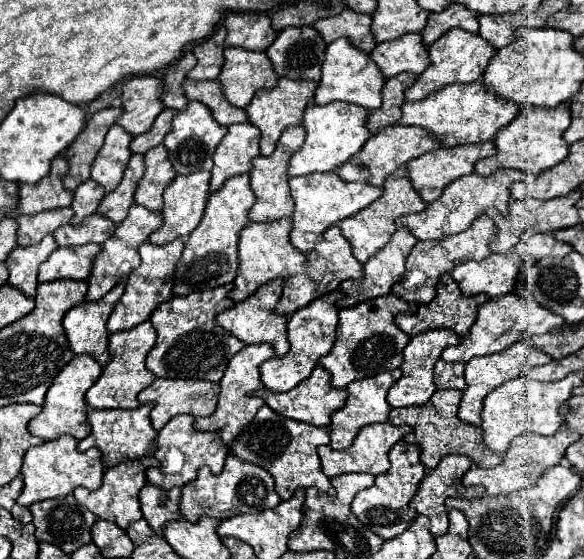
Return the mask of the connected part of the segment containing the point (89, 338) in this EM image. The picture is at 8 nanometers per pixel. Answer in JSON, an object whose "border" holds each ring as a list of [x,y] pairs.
{"border":[[[116,285],[100,301],[84,301],[72,307],[62,321],[70,349],[74,353],[92,355],[102,367],[108,365],[108,331],[106,321],[124,293],[124,285]]]}

